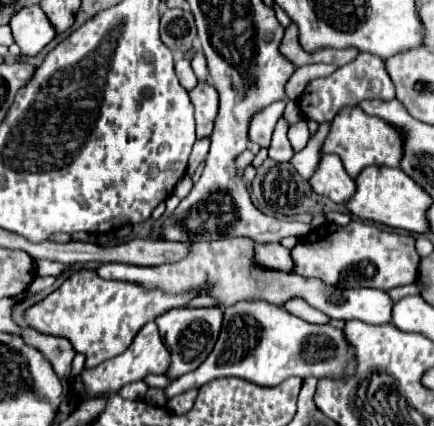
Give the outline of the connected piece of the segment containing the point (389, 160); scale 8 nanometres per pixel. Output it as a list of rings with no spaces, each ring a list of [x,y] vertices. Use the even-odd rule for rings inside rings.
[[[342,107],[330,123],[330,133],[322,145],[322,153],[334,153],[342,157],[346,173],[356,177],[368,165],[398,167],[398,159],[402,157],[402,143],[398,143],[398,131],[394,131],[394,127],[386,127],[382,119],[366,115],[360,107]]]

